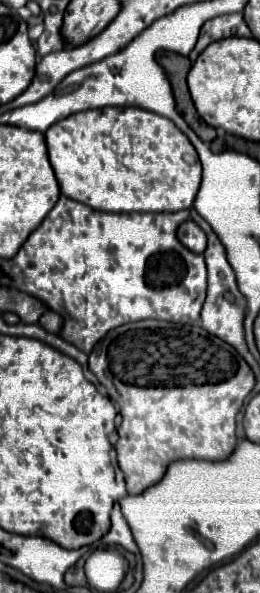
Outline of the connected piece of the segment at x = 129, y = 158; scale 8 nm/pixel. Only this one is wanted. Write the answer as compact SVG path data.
M100 108L72 114L48 128L46 146L64 196L102 212L176 212L190 208L200 188L202 166L190 140L172 120L142 108Z

